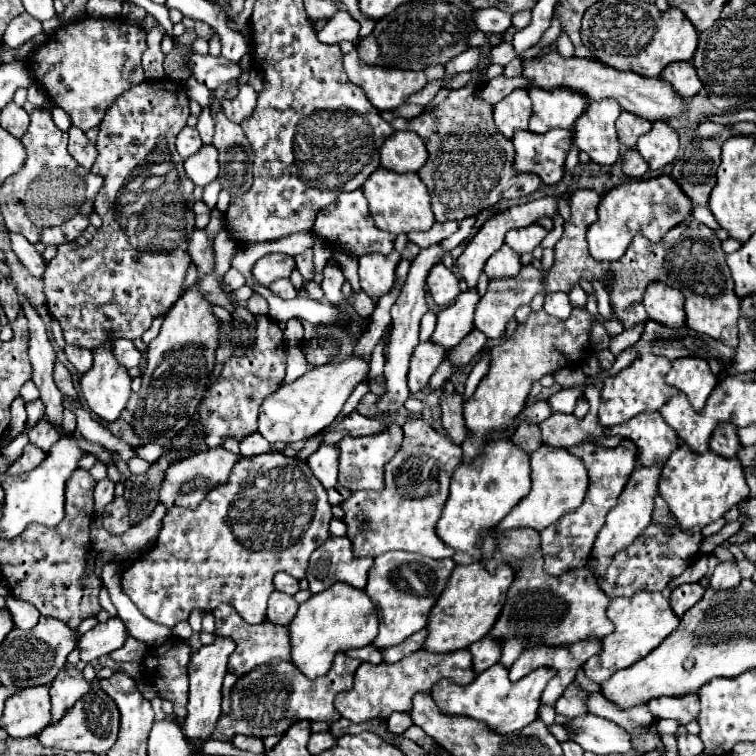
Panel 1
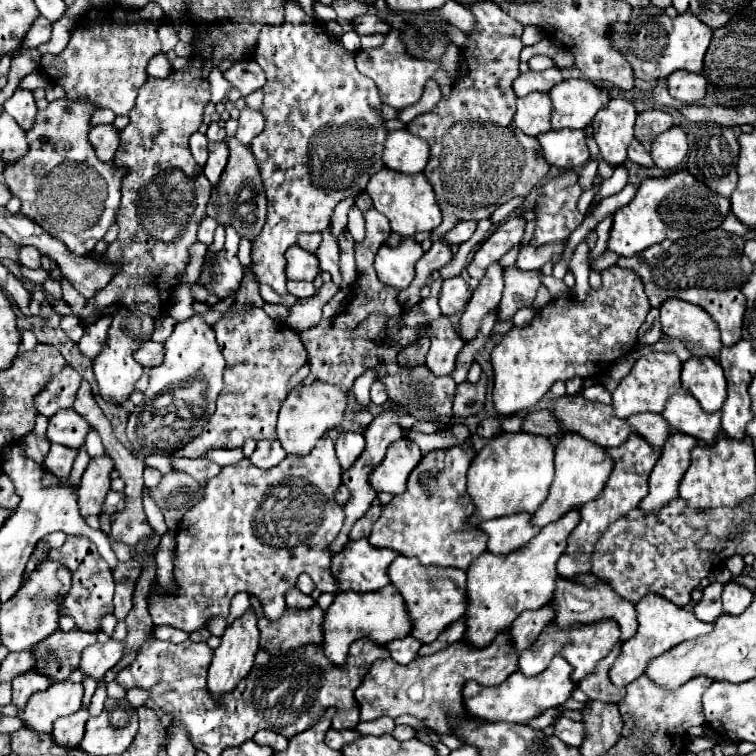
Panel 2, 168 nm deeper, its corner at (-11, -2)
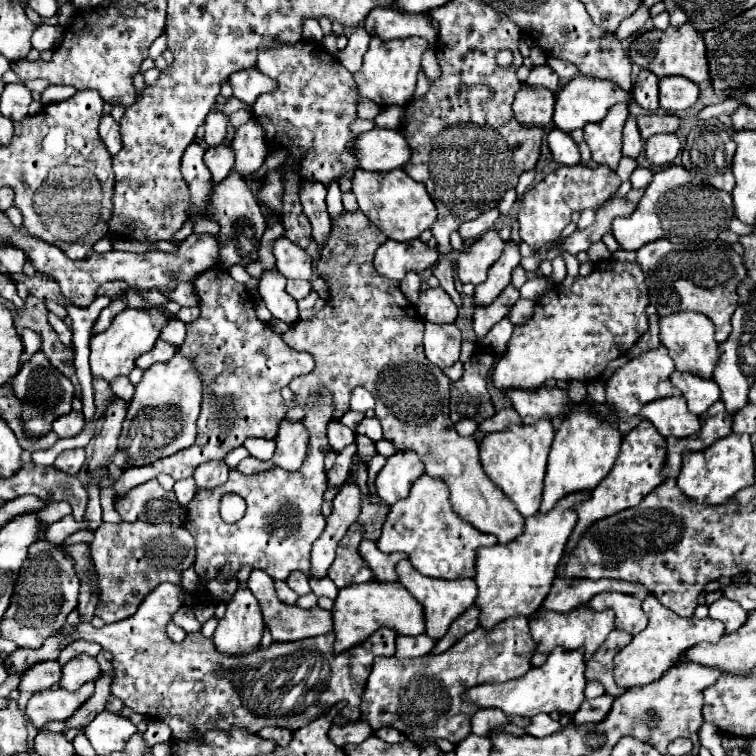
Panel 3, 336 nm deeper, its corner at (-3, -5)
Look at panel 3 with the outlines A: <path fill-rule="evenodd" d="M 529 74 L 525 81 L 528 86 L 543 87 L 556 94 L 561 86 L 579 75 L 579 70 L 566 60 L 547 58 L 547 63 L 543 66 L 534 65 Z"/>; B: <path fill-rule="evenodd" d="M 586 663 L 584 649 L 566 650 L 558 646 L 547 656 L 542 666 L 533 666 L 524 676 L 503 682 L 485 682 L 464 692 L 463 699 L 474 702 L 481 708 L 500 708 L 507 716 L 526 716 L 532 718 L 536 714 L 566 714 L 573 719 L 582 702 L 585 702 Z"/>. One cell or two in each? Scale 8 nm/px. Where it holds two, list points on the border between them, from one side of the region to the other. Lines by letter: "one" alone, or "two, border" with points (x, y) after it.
A: two, border (547, 62), (547, 65), (557, 75), (562, 85)
B: one

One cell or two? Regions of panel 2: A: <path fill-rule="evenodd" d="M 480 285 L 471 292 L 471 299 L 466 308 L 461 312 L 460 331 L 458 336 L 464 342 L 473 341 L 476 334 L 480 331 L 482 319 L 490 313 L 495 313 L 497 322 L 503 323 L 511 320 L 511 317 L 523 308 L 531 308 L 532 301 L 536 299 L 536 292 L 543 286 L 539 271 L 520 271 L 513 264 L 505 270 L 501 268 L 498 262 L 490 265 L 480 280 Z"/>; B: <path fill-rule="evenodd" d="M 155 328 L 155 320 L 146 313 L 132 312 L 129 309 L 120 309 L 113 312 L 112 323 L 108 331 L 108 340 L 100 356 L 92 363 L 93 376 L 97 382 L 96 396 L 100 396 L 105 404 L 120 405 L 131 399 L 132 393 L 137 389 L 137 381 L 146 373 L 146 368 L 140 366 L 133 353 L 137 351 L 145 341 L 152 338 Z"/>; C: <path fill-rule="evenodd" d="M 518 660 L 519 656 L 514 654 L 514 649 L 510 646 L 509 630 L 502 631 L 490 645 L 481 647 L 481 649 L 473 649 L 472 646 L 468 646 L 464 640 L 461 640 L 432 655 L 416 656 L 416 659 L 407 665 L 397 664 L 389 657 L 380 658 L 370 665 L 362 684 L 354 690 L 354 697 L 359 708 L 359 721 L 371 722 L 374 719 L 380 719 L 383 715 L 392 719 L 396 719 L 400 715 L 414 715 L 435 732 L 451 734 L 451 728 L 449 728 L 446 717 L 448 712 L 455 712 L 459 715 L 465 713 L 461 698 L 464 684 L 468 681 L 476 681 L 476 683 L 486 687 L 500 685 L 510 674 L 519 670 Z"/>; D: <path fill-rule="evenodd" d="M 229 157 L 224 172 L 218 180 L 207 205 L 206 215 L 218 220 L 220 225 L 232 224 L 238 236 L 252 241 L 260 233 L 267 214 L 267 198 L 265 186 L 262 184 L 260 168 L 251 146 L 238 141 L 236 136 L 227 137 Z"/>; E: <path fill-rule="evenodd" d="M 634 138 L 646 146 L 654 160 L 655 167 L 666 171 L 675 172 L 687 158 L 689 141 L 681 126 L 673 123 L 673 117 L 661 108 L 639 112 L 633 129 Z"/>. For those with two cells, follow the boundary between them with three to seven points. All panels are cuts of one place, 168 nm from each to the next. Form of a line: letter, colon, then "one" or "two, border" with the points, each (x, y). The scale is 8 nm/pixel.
A: two, border (504, 270), (502, 274), (502, 296), (496, 305), (495, 312)
B: one
C: one
D: one
E: two, border (674, 125), (664, 130), (650, 144), (649, 148)

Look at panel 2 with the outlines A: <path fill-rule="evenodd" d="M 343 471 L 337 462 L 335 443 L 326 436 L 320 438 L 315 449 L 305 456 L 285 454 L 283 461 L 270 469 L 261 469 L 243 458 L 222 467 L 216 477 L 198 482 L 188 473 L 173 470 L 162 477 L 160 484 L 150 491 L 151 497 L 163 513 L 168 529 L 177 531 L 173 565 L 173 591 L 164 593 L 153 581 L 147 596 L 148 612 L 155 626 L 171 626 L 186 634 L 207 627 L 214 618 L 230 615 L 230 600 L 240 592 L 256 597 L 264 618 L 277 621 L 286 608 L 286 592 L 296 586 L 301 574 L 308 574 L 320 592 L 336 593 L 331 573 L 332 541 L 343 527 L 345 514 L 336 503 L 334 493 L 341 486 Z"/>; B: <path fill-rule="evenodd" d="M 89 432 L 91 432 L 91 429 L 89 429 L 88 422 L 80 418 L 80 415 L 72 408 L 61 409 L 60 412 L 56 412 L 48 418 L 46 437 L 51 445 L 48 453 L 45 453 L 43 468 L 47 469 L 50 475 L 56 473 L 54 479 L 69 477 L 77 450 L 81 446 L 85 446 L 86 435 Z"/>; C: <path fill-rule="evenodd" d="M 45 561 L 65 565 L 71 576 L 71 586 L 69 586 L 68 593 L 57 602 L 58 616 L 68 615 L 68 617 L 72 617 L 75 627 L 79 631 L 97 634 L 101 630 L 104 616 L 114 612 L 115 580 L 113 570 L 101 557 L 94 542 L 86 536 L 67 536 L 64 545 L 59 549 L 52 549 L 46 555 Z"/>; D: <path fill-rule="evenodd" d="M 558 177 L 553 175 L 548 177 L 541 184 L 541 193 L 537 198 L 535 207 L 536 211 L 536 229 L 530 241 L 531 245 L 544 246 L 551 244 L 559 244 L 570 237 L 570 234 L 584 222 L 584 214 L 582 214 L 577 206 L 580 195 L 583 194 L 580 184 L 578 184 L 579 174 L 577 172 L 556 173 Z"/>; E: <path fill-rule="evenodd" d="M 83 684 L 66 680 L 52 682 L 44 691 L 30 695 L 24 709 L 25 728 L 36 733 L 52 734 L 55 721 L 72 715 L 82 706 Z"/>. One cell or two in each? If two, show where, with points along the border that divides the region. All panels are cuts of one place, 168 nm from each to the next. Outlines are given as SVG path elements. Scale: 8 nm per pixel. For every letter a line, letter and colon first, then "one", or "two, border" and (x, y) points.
A: two, border (205, 482), (203, 497), (181, 517), (176, 527), (177, 530)
B: two, border (50, 443), (62, 444), (65, 447), (71, 447), (76, 450)
C: one
D: one
E: one

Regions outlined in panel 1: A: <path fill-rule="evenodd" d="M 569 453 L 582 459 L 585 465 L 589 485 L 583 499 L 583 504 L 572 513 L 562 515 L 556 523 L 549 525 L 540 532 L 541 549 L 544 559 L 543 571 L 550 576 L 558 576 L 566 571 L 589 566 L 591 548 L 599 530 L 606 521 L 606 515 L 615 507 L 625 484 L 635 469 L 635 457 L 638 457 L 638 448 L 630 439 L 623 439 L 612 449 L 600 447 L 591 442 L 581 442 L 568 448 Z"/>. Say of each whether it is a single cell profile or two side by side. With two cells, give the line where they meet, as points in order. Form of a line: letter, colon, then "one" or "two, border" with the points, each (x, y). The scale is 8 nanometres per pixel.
A: one

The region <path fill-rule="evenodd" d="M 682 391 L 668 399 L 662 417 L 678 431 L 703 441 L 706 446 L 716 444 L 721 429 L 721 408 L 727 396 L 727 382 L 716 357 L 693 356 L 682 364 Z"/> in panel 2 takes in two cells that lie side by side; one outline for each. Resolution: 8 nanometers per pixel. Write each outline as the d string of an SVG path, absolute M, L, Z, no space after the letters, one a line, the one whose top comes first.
M693 356L682 364L681 388L698 400L707 413L721 411L727 382L716 357Z
M678 392L668 399L662 417L678 431L703 441L706 446L716 444L721 429L721 411L707 413L689 392Z

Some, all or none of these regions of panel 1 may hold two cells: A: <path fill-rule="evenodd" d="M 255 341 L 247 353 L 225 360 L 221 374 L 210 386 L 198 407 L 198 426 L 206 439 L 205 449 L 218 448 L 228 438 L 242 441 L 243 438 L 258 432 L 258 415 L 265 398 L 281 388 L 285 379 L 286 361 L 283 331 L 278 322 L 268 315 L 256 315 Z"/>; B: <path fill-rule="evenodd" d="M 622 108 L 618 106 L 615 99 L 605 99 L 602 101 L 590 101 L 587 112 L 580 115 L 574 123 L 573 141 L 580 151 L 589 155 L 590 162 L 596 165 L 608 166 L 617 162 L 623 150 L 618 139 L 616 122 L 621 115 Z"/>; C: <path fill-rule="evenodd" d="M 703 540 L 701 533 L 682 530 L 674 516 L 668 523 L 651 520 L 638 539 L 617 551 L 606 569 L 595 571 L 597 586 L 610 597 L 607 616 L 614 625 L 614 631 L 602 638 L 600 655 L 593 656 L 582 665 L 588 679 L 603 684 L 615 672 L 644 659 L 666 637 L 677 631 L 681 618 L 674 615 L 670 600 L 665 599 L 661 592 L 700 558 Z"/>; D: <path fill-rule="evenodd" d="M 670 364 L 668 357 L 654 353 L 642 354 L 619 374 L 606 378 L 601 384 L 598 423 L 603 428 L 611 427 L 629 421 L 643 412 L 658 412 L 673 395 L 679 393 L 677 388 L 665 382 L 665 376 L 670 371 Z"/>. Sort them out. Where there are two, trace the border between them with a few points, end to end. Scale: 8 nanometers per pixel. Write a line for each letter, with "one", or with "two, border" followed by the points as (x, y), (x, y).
A: one
B: one
C: two, border (660, 592), (641, 590), (632, 595), (616, 596), (610, 599)
D: one

